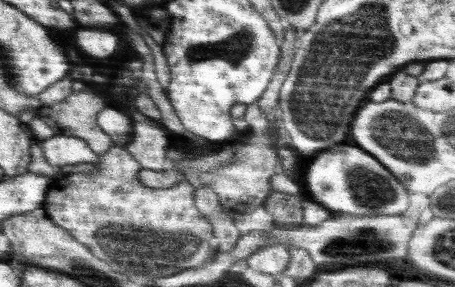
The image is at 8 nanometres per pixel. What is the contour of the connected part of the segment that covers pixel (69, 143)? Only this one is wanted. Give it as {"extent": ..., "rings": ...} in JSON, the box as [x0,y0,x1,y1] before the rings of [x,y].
{"extent":[42,135,100,165],"rings":[[[54,135],[42,140],[42,156],[52,165],[85,164],[100,160],[89,144],[82,138]]]}

